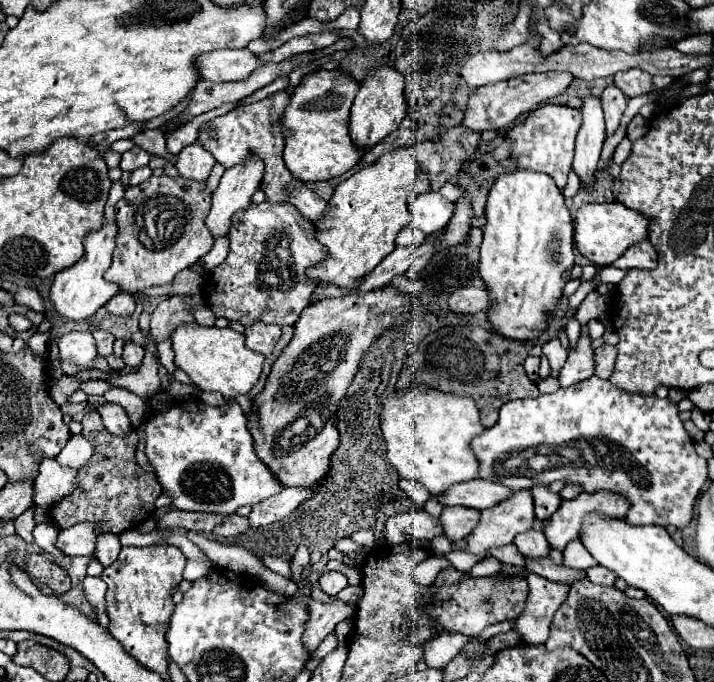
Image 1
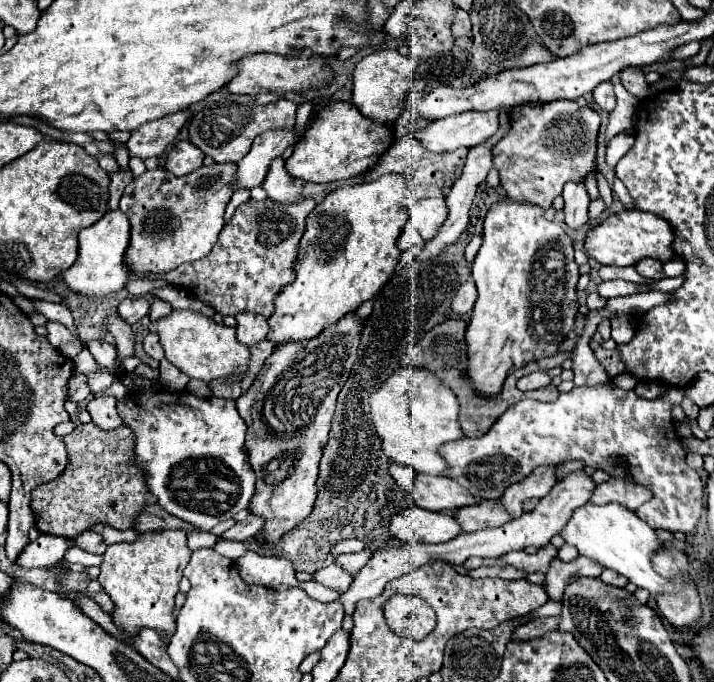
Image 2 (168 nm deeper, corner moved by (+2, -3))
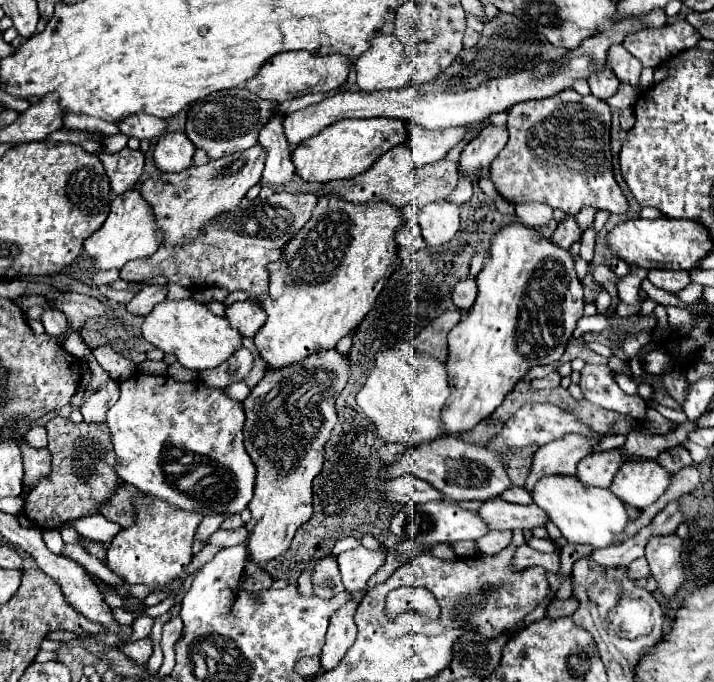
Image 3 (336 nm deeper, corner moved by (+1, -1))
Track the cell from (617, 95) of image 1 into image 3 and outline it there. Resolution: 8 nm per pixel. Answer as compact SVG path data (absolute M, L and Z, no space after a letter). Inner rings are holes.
M609 68L607 72L599 72L599 76L591 76L591 80L587 82L591 86L591 94L599 100L607 100L619 90L619 80Z

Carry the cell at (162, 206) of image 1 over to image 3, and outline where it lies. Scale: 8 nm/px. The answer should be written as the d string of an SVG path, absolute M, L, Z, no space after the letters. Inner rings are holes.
M255 144L249 150L211 160L205 166L191 166L175 174L155 174L139 184L143 200L151 206L155 214L155 224L163 232L161 246L183 246L191 244L201 232L203 226L215 220L217 216L233 210L245 198L247 190L261 180L263 170L263 148Z

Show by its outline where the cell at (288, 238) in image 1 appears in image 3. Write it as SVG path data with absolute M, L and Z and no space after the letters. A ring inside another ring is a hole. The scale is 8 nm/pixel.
M277 192L267 200L243 198L239 208L223 214L199 234L199 240L183 248L161 246L153 256L131 260L123 266L121 278L141 282L153 276L165 276L185 288L203 284L205 288L223 288L229 292L245 290L253 304L263 304L269 290L269 264L277 262L283 246L303 228L315 208L315 194Z

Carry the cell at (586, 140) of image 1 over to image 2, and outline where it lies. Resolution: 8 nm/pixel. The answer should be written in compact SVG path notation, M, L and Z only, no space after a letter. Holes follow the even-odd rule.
M568 182L564 186L564 192L562 192L562 198L564 198L564 222L568 228L576 230L580 226L584 226L588 222L588 204L590 204L590 198L588 198L588 192L582 184L574 184L574 182Z

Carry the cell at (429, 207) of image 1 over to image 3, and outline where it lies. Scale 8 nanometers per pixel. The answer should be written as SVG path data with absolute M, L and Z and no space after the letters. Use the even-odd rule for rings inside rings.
M449 200L431 202L421 208L419 226L429 246L445 244L459 230L459 206Z

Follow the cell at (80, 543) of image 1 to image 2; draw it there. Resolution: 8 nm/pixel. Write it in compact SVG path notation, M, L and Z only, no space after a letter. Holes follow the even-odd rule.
M40 534L34 542L30 542L22 554L18 556L16 564L22 568L52 568L56 566L64 552L70 548L70 540L68 538L60 538L60 536L50 536L50 534Z

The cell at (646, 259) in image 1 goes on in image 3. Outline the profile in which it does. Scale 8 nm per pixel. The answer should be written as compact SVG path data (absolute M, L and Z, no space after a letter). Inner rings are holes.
M653 268L647 272L647 278L651 280L651 284L655 284L657 288L663 288L671 294L677 294L679 290L683 290L689 284L689 272L685 272L685 270Z

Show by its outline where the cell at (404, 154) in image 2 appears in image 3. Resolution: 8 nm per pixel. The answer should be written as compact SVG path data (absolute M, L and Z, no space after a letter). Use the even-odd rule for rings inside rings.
M407 142L397 144L395 148L391 148L389 152L385 152L367 172L355 176L355 178L347 178L347 180L335 180L325 184L327 194L337 194L343 200L349 202L391 202L397 208L403 208L409 202L415 202L419 206L435 202L435 200L445 200L457 186L459 180L459 172L457 172L457 162L453 160L439 160L435 164L423 166L423 168L415 168L411 164L407 164Z

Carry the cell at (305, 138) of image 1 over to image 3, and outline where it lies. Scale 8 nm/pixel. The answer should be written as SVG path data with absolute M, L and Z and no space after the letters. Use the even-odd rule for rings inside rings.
M359 118L359 120L339 120L331 124L331 128L323 128L319 136L305 140L299 144L291 160L295 164L295 172L307 182L331 182L343 180L357 174L363 174L373 166L379 156L397 146L407 138L407 126L403 120L383 120L383 118Z

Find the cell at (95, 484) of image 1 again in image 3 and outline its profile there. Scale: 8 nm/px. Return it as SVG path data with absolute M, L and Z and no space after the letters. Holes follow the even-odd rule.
M53 418L45 424L47 428L47 448L51 450L53 464L51 474L45 476L25 500L25 516L39 530L61 528L63 524L99 514L101 506L115 496L121 478L115 474L115 452L105 424L75 424L69 418Z

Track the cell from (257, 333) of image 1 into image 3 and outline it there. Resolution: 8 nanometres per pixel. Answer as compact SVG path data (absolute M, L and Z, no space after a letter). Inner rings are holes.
M249 300L245 302L235 302L227 308L227 318L231 322L231 326L235 330L241 332L241 336L247 336L247 338L253 338L259 328L265 324L267 320L267 314L261 306L253 306Z

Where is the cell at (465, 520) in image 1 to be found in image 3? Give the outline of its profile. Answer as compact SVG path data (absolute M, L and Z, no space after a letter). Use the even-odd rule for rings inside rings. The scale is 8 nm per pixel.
M501 498L483 502L477 514L491 530L531 530L535 526L543 526L543 520L547 520L547 514L537 504L521 506Z

